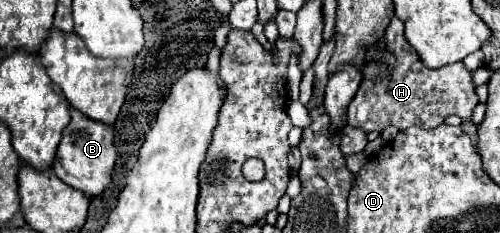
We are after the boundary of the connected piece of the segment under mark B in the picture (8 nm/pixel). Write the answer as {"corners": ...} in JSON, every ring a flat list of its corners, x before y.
{"corners":[[69,108,69,114,71,114,71,120,63,130,63,136,57,148,57,158,53,162,53,170,65,184,93,198,93,196,99,196,111,182,111,172,117,158,117,152,113,146,113,130,109,124,95,122,85,114,81,114,79,110]]}

